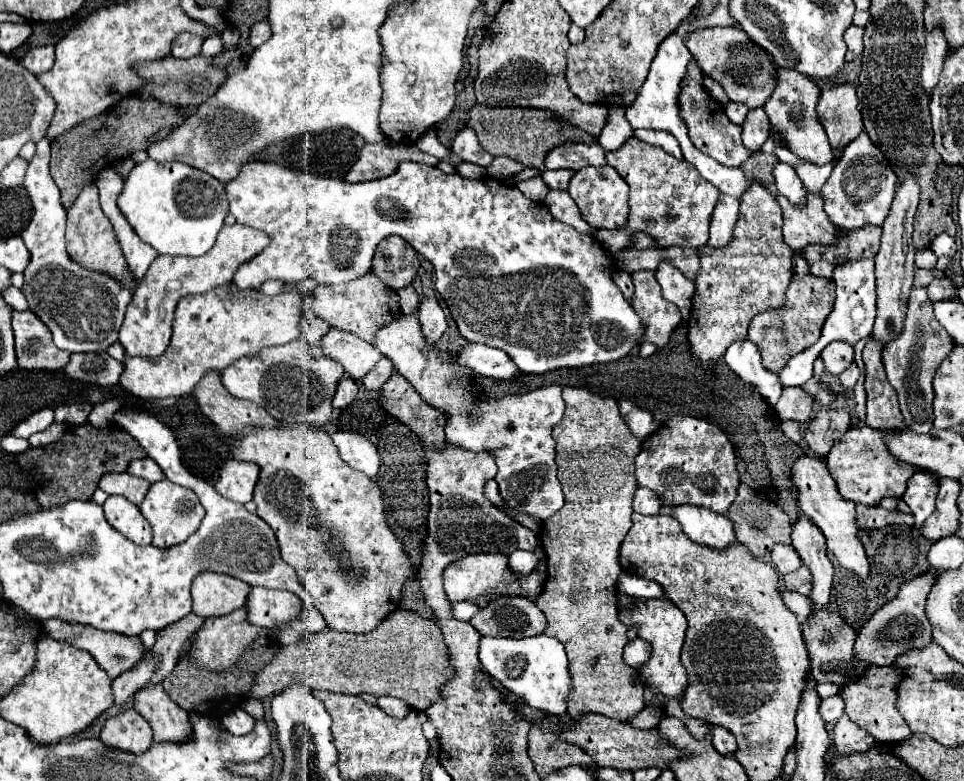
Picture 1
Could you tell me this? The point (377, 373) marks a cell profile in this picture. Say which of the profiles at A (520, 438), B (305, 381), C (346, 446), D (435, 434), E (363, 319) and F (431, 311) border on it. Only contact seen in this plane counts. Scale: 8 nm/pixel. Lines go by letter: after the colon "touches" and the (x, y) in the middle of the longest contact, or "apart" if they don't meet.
A: touches (390, 360)
B: apart
C: apart
D: touches (386, 381)
E: apart
F: apart

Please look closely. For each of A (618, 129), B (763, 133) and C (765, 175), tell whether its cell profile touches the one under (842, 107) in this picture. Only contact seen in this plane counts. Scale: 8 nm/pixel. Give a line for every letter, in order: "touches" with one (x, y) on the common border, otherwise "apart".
A: apart
B: apart
C: apart

